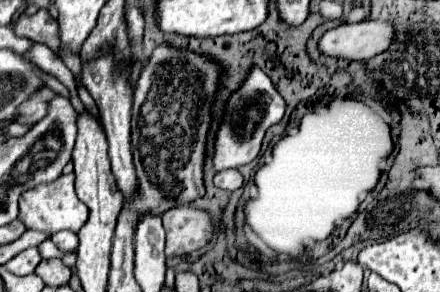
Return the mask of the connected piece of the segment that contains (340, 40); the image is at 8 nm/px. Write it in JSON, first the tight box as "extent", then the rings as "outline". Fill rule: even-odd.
{"extent":[320,21,396,61],"outline":[[[360,21],[334,27],[320,39],[320,49],[326,55],[336,55],[344,59],[368,61],[384,51],[396,41],[394,23],[386,21]]]}

